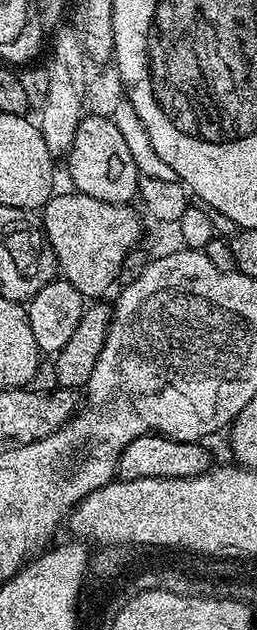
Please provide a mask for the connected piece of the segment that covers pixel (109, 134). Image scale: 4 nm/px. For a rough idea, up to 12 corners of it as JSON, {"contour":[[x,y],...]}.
{"contour":[[83,117],[65,155],[78,193],[127,204],[141,171],[117,123]]}

